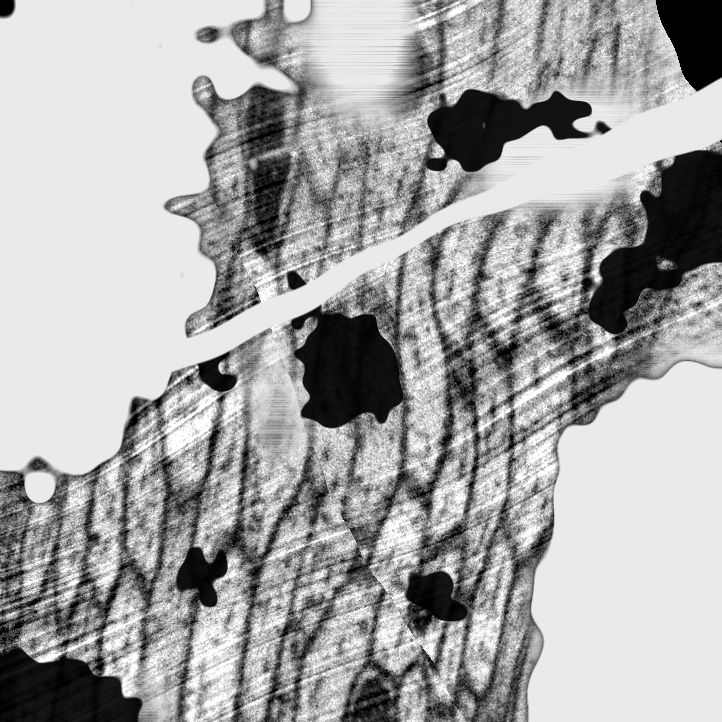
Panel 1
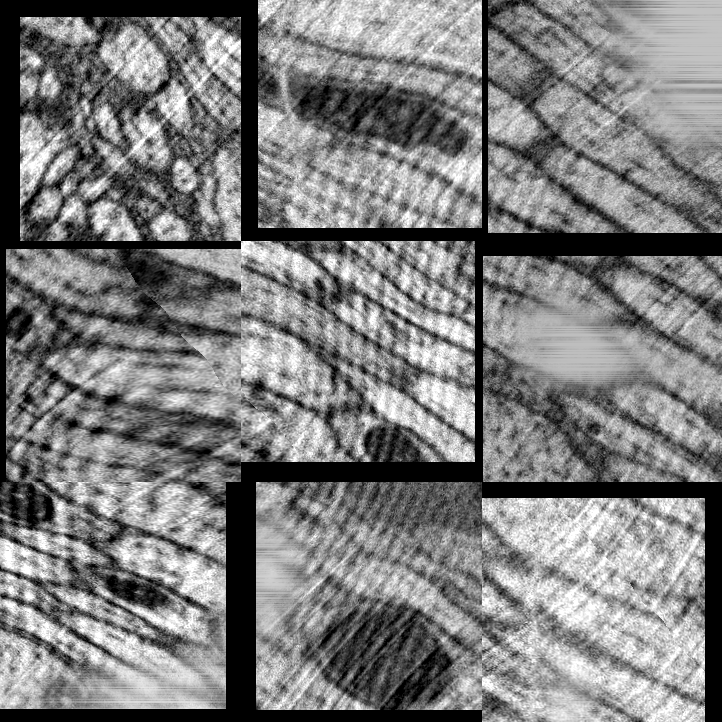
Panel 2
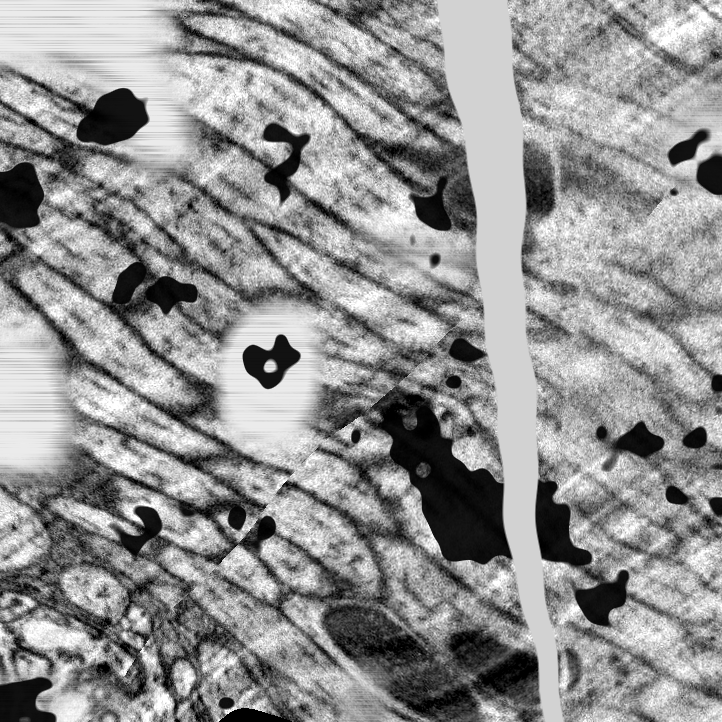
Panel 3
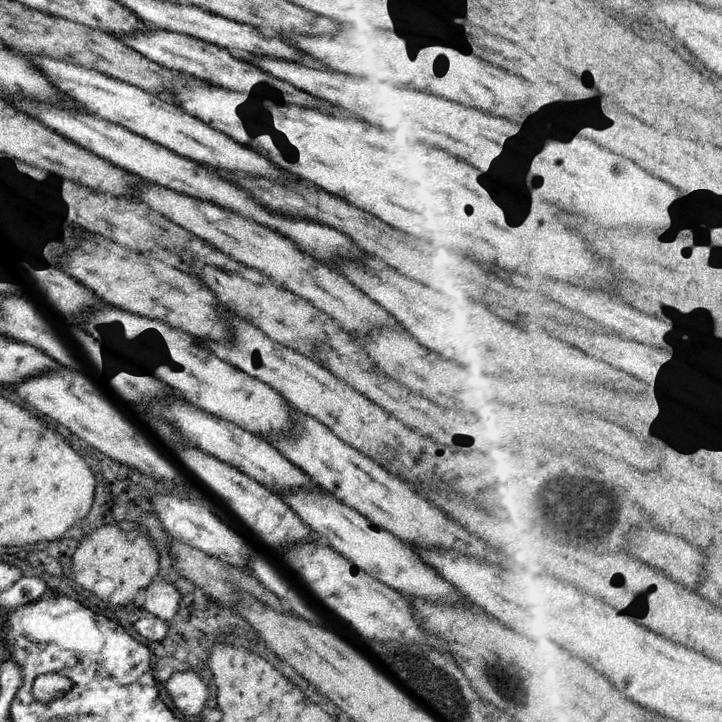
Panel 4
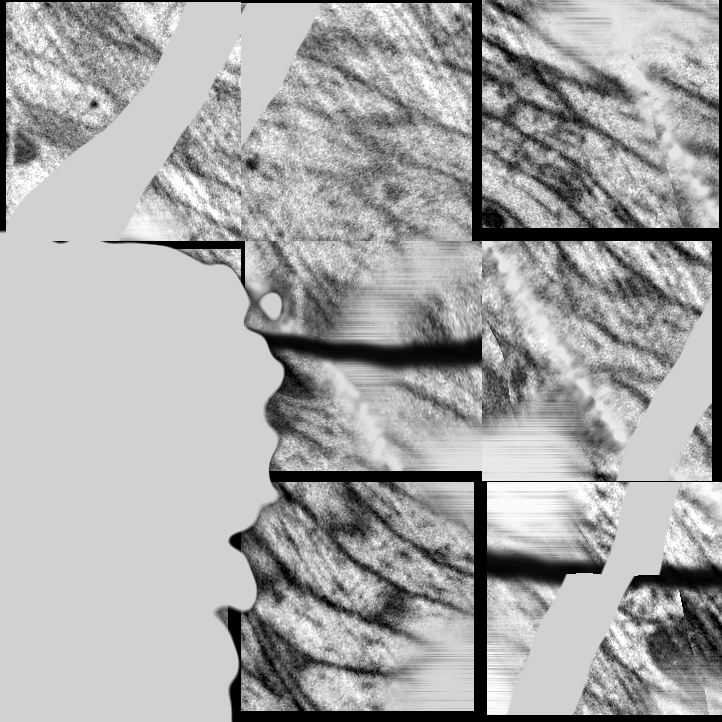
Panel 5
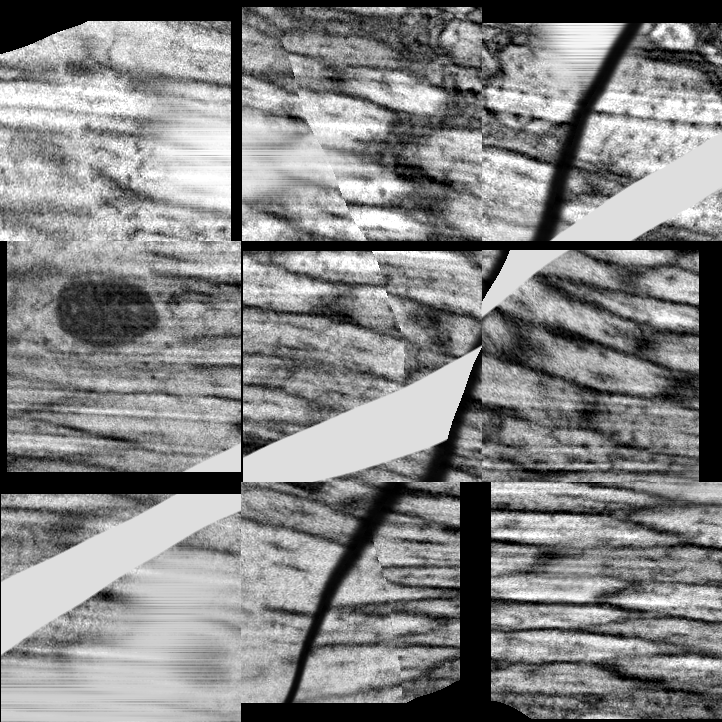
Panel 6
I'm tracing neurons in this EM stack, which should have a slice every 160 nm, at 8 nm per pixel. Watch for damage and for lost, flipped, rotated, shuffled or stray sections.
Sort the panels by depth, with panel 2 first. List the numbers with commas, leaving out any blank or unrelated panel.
2, 1, 6, 4, 3, 5

